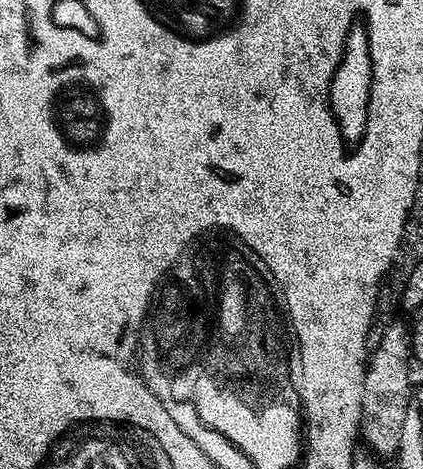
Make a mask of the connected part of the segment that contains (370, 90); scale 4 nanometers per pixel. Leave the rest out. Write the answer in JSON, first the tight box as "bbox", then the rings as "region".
{"bbox":[328,24,374,144],"region":[[[353,24],[344,41],[344,51],[336,66],[334,76],[328,89],[328,106],[332,110],[334,120],[340,129],[340,136],[345,143],[356,144],[370,130],[370,111],[374,106],[374,46],[370,34]]]}

